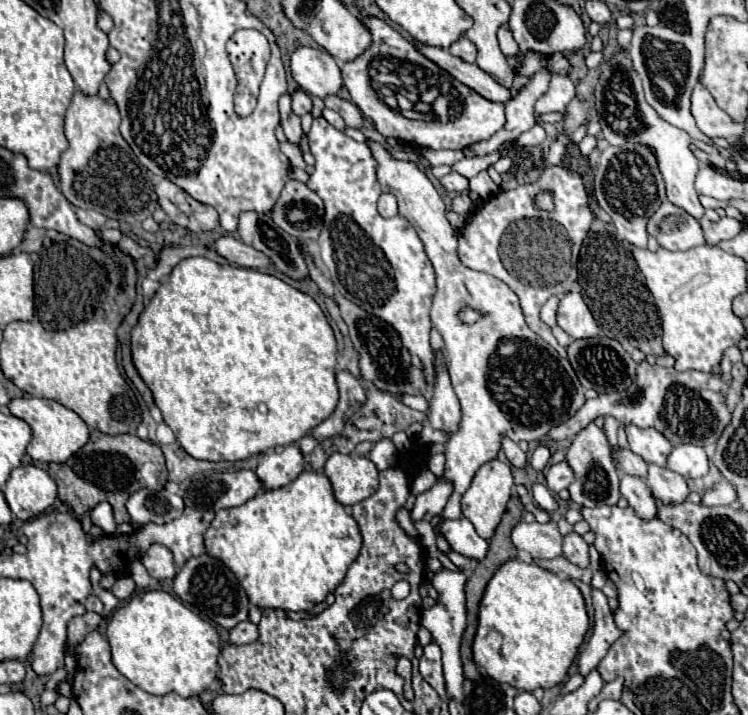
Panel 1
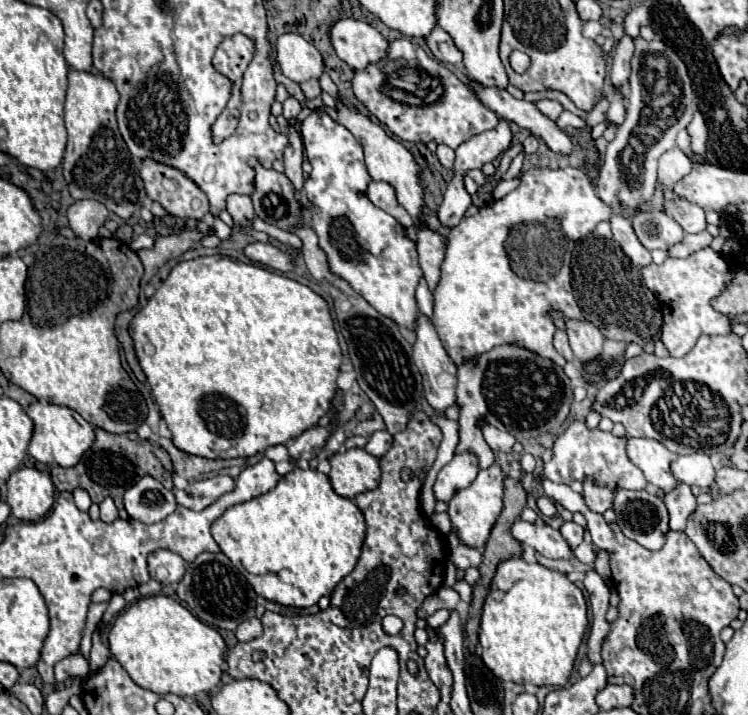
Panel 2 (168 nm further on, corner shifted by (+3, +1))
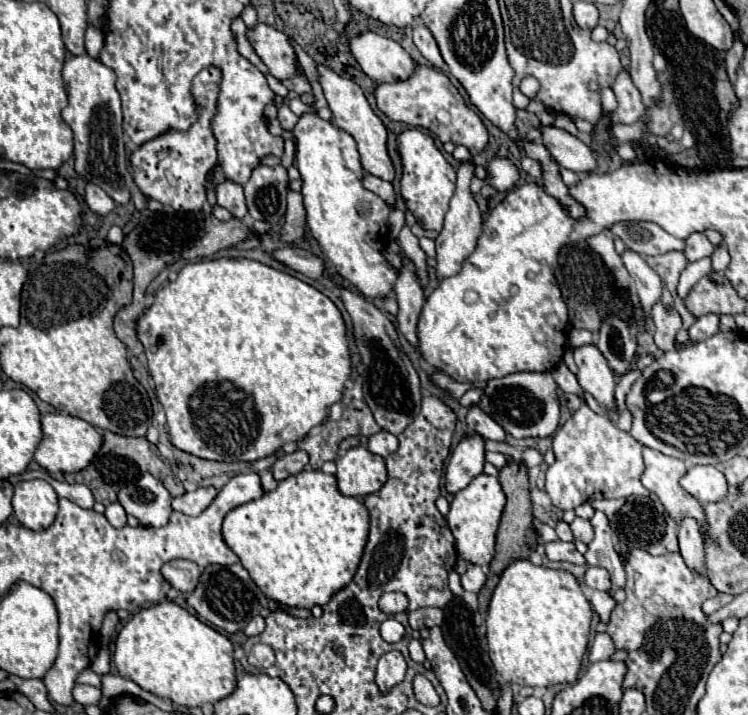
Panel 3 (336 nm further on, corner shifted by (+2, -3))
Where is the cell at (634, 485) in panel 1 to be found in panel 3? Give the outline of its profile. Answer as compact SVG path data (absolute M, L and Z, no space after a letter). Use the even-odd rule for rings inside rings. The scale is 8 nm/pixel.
M630 496L630 498L618 498L618 500L594 500L590 504L608 516L612 530L616 532L618 540L624 546L642 548L654 556L678 550L676 520L672 520L672 516L664 512L664 506L660 502L652 502L646 496Z

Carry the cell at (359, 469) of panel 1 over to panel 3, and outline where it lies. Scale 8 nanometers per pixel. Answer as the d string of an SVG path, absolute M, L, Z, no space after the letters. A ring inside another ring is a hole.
M362 446L350 448L342 458L336 458L338 490L344 496L364 498L374 494L386 482L386 464L382 456L368 452Z

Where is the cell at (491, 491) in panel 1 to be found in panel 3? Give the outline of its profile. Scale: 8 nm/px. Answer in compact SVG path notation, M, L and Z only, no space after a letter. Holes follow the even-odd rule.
M488 474L476 476L468 484L468 488L454 494L446 520L448 520L450 532L456 538L456 550L458 550L460 558L464 558L472 564L478 564L478 566L488 566L488 562L494 556L494 538L496 538L496 530L500 524L504 504L506 504L506 496L502 492L498 478L488 476Z

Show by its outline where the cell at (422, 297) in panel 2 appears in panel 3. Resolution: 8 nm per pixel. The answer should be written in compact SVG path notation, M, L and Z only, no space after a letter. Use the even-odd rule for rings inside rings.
M404 226L404 228L402 228L402 232L400 232L400 236L398 236L398 244L400 244L400 248L402 248L404 256L414 264L420 286L422 286L422 288L426 288L426 284L428 284L428 272L426 272L428 264L426 264L426 258L428 258L428 256L426 256L426 252L420 248L418 238L412 234L412 230L410 230L410 228L406 228L406 226Z

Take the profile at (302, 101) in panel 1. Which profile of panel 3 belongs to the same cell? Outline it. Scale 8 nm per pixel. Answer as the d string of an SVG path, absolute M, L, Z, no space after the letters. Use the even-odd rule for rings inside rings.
M280 108L278 110L278 120L280 120L280 124L282 124L284 130L292 130L296 126L298 116L290 108Z

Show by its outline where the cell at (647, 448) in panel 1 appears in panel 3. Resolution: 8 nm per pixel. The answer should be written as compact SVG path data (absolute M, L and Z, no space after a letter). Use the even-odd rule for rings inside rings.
M644 448L644 472L640 476L642 484L654 492L664 504L666 512L678 520L684 516L692 516L698 524L704 524L704 510L694 496L688 496L684 488L678 484L686 472L686 466L678 458L664 456L652 448Z

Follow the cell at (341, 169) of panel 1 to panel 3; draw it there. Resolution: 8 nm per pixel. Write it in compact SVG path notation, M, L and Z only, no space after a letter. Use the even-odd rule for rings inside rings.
M306 112L300 116L298 124L294 126L296 136L296 166L302 174L302 196L304 196L304 208L308 216L308 228L316 242L320 244L322 252L332 260L336 272L348 280L352 286L360 290L360 294L368 300L384 300L394 292L396 276L400 276L400 268L394 268L390 260L386 258L386 246L390 236L388 226L388 206L372 192L368 192L362 186L364 170L360 166L360 154L356 148L356 140L342 128L334 126L328 120L322 120L314 112Z

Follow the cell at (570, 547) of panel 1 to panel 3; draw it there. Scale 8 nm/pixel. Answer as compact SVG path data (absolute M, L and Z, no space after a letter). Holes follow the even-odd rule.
M574 518L574 522L570 524L572 528L572 534L574 534L574 540L576 542L584 542L584 544L590 544L592 538L594 538L594 530L590 526L588 520L582 520L582 518Z

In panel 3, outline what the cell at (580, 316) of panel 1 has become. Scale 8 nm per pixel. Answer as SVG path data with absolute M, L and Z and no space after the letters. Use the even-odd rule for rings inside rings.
M584 344L574 348L574 362L578 366L580 386L602 406L610 408L614 404L614 374L604 354L594 344Z

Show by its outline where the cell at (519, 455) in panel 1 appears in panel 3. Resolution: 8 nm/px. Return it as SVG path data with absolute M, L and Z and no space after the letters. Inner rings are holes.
M472 406L468 410L468 416L466 416L466 422L468 422L468 428L474 430L476 434L480 434L482 438L486 440L494 440L494 442L506 442L506 432L502 430L502 426L498 426L490 416L486 416L478 406Z

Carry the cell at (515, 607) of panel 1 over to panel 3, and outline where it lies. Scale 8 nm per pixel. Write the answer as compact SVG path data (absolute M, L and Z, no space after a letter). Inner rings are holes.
M530 560L512 562L494 588L485 619L494 670L520 686L572 684L588 646L590 620L592 606L570 572L534 566Z

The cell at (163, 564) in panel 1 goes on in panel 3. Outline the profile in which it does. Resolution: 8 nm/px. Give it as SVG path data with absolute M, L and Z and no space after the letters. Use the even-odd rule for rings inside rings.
M170 560L168 564L164 564L162 568L162 576L170 582L172 588L176 588L178 592L190 594L196 584L198 584L198 576L200 576L200 568L196 564L192 564L190 560Z

